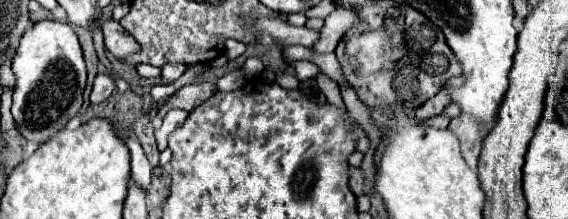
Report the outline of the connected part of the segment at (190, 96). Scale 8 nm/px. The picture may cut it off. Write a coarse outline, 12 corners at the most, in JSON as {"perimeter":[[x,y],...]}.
{"perimeter":[[192,83],[158,109],[192,111],[216,91],[214,83]]}

